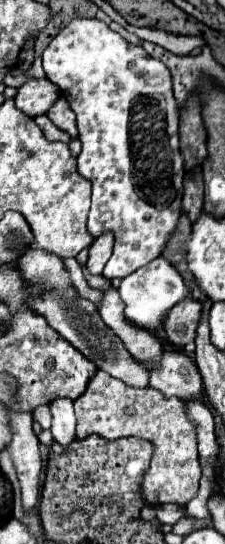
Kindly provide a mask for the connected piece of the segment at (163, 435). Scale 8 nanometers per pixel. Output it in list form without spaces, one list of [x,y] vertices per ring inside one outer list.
[[[99,370],[95,378],[91,378],[83,396],[75,400],[75,416],[77,438],[99,434],[109,440],[135,436],[153,442],[153,458],[141,482],[141,492],[151,506],[169,502],[185,506],[191,498],[197,496],[201,464],[195,442],[195,426],[187,420],[185,402],[179,398],[165,398],[159,394],[159,390],[151,388],[131,388]]]

